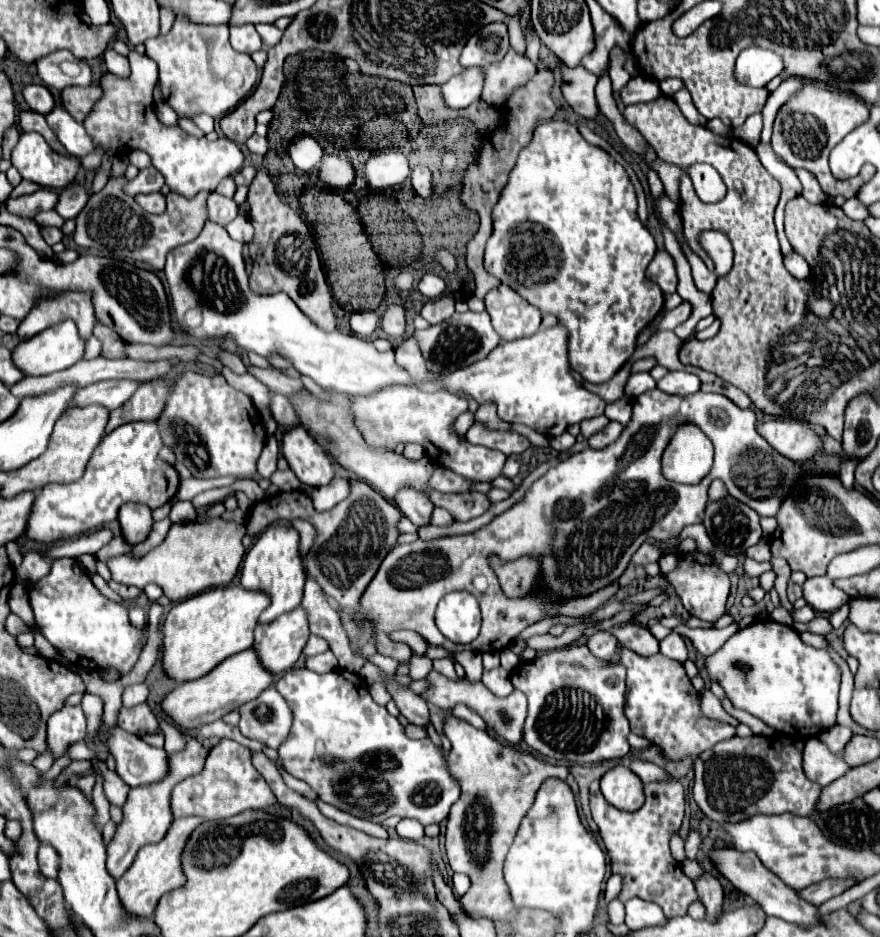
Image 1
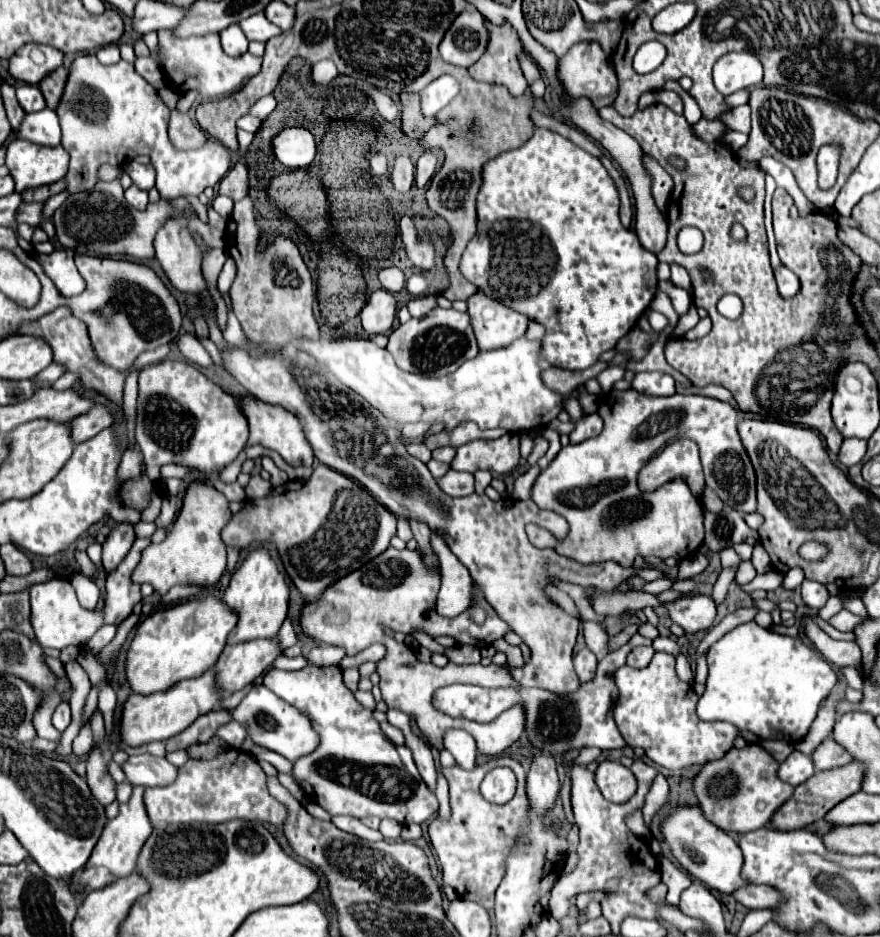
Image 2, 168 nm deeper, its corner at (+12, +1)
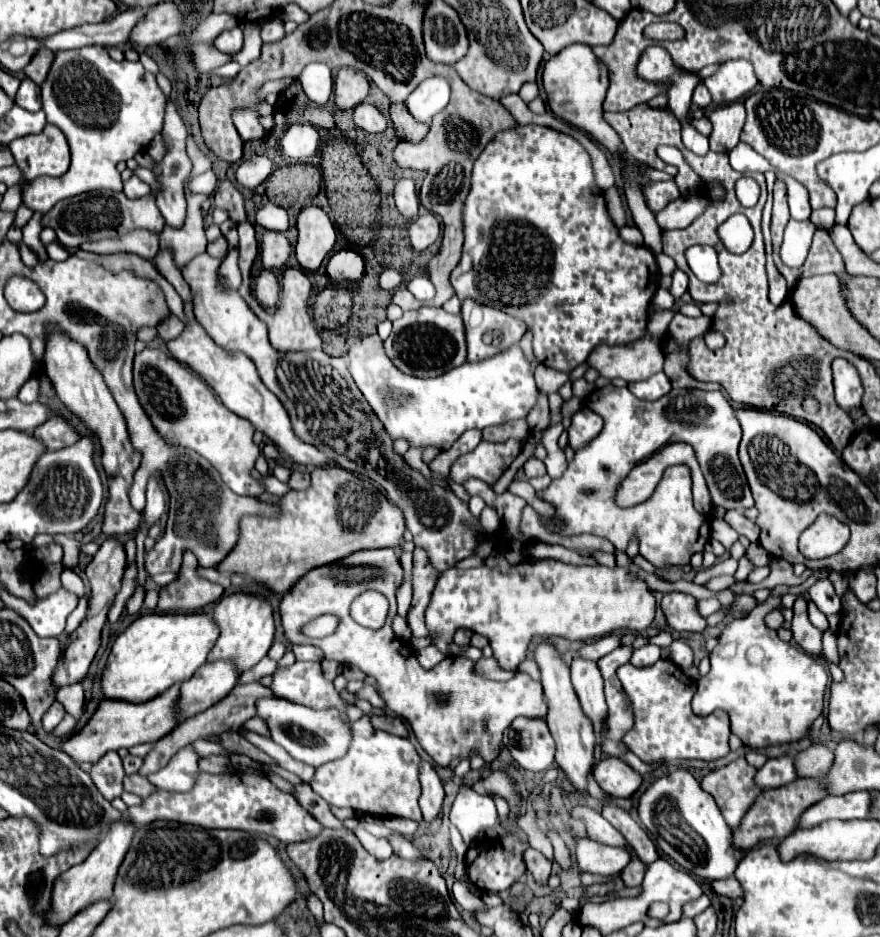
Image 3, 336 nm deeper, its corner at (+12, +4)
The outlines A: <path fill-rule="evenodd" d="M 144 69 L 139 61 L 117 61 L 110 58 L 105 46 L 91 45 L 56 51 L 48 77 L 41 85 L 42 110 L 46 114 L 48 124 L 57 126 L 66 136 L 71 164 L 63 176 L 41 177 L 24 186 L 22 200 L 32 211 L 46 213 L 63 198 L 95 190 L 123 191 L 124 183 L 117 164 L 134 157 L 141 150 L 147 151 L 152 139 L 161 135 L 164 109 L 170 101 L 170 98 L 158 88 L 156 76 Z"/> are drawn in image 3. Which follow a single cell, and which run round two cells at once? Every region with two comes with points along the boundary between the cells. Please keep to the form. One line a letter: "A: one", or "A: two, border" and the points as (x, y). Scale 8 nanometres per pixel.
A: one

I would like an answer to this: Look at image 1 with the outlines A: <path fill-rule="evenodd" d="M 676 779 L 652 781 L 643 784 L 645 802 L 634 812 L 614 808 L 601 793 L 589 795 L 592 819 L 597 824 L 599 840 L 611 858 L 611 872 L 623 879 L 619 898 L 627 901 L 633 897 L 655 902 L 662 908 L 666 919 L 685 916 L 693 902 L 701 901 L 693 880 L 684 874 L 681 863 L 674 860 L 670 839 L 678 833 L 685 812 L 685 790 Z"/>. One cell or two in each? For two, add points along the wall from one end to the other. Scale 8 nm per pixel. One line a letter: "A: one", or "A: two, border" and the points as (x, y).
A: one

